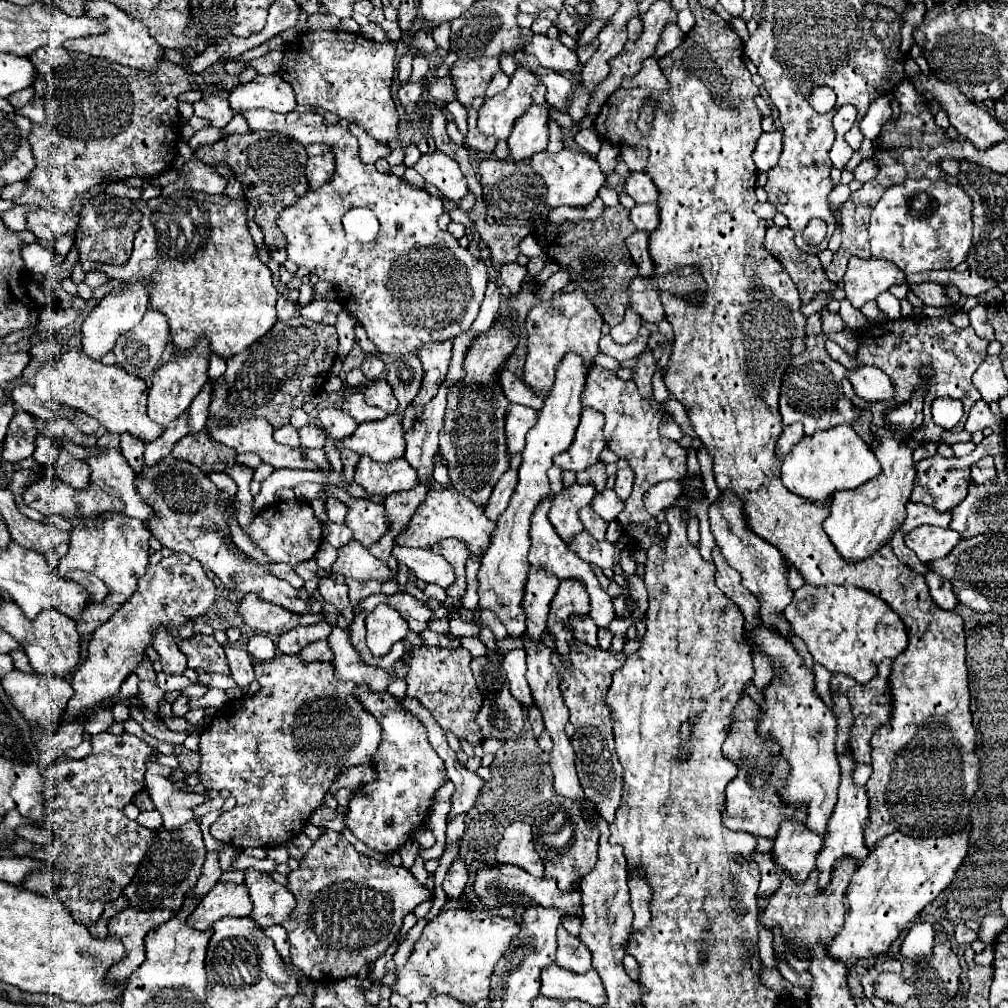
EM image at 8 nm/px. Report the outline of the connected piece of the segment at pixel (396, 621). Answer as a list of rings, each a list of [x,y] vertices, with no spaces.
[[[386,604],[376,606],[374,612],[366,616],[366,644],[372,656],[384,656],[390,652],[392,644],[400,642],[408,634],[408,622],[400,616],[398,610],[392,610]]]

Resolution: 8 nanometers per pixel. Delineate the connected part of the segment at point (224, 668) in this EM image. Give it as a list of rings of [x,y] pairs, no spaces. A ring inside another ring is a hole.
[[[192,636],[180,642],[180,652],[186,656],[186,666],[204,672],[218,672],[228,676],[228,660],[224,648],[214,640],[214,636]]]

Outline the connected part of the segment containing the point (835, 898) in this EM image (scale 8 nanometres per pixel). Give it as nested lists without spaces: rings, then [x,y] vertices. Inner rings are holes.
[[[844,856],[844,860],[834,864],[830,884],[824,890],[818,886],[818,874],[820,874],[818,870],[814,870],[808,876],[808,880],[802,884],[798,884],[794,878],[786,876],[782,880],[782,886],[778,888],[778,892],[770,898],[768,908],[763,911],[759,921],[766,924],[768,928],[780,924],[780,928],[784,932],[784,942],[786,942],[786,954],[784,956],[788,958],[788,962],[794,970],[802,972],[808,968],[808,962],[798,960],[794,950],[810,950],[818,942],[828,944],[840,932],[840,926],[844,924],[844,904],[842,904],[844,892],[848,888],[850,876],[854,874],[856,868],[858,868],[858,862],[854,858]]]

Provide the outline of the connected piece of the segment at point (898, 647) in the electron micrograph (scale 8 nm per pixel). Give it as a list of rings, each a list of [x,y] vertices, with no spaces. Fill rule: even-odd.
[[[802,586],[794,592],[784,618],[790,622],[792,632],[806,642],[814,662],[830,672],[844,672],[860,684],[874,678],[878,662],[884,658],[894,660],[908,646],[900,616],[884,600],[856,586]]]

